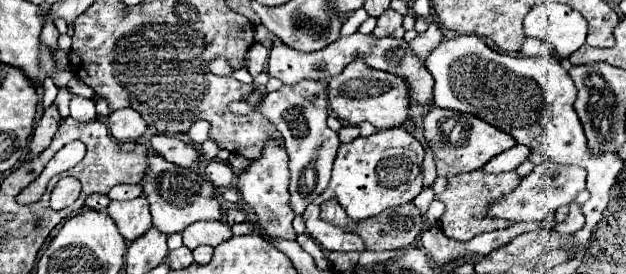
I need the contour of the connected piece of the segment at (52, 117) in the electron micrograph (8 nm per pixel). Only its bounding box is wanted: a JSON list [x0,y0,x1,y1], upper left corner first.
[28,104,62,160]

